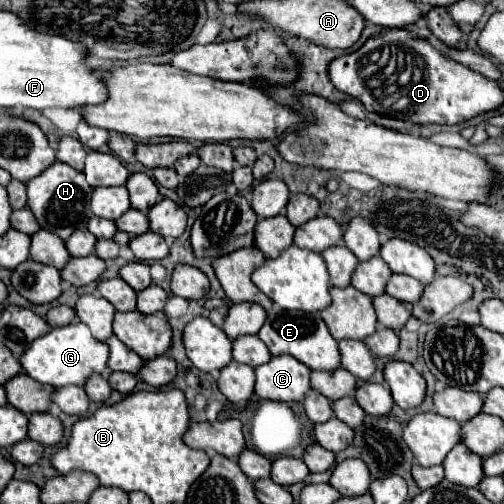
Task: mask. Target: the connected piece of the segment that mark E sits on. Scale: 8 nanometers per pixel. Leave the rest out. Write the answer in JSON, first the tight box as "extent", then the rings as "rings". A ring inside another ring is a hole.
{"extent":[258,306,340,370],"rings":[[[274,306],[268,312],[266,324],[258,332],[258,338],[268,346],[272,356],[288,354],[300,360],[302,364],[310,366],[310,370],[338,370],[340,368],[340,350],[338,342],[332,338],[332,334],[326,328],[326,322],[318,312],[294,312],[294,310],[282,310]]]}

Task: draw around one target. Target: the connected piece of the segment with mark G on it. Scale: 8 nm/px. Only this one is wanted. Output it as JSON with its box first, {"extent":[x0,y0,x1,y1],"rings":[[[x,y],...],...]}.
{"extent":[20,322,110,388],"rings":[[[76,322],[72,326],[52,328],[46,336],[38,338],[30,344],[30,350],[20,356],[20,364],[26,374],[42,384],[50,384],[54,388],[62,386],[84,386],[92,374],[108,374],[108,358],[110,348],[104,342],[92,338],[90,328],[84,322]]]}

